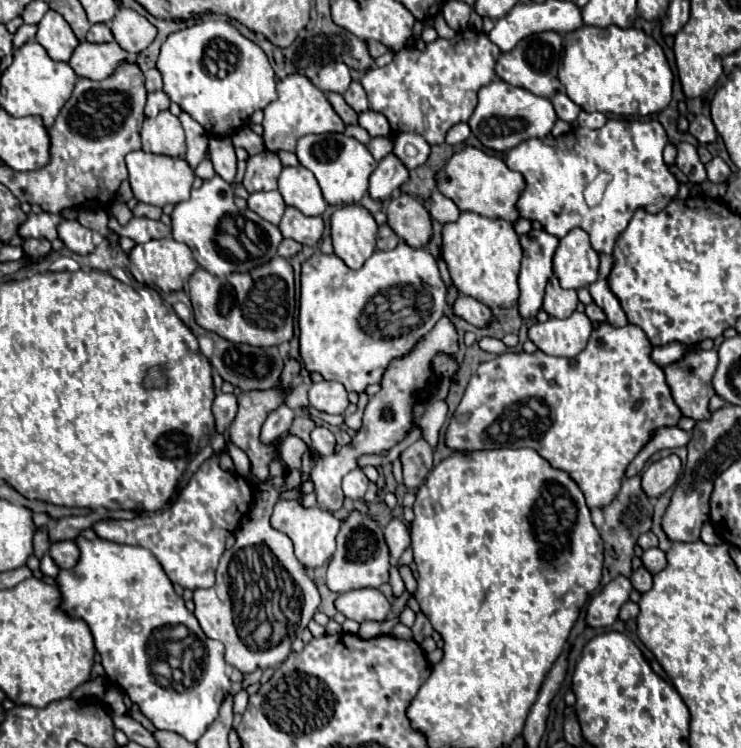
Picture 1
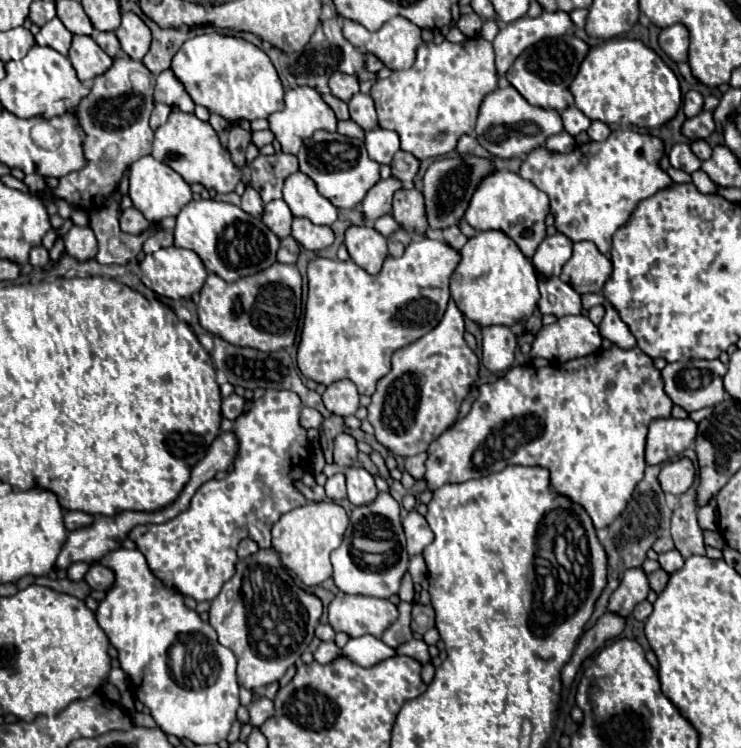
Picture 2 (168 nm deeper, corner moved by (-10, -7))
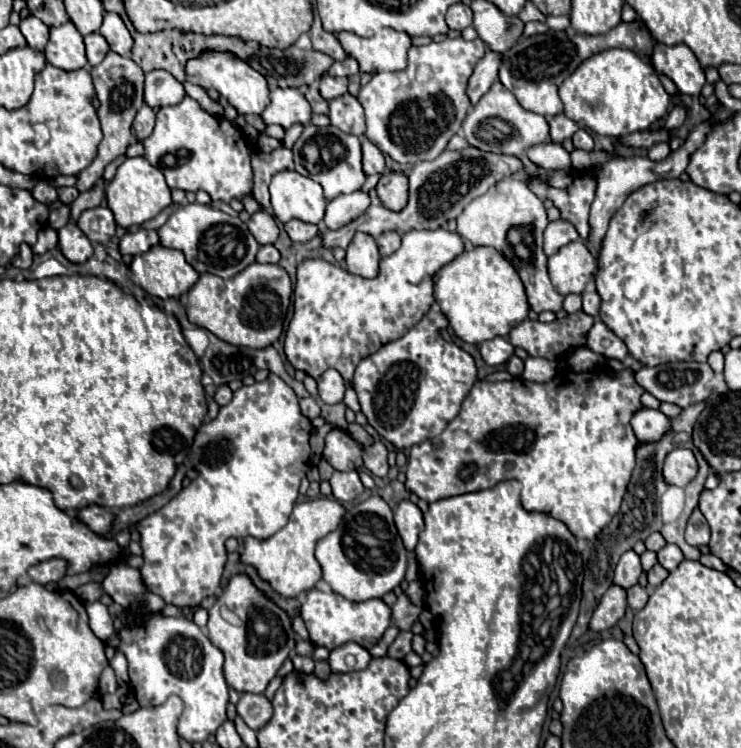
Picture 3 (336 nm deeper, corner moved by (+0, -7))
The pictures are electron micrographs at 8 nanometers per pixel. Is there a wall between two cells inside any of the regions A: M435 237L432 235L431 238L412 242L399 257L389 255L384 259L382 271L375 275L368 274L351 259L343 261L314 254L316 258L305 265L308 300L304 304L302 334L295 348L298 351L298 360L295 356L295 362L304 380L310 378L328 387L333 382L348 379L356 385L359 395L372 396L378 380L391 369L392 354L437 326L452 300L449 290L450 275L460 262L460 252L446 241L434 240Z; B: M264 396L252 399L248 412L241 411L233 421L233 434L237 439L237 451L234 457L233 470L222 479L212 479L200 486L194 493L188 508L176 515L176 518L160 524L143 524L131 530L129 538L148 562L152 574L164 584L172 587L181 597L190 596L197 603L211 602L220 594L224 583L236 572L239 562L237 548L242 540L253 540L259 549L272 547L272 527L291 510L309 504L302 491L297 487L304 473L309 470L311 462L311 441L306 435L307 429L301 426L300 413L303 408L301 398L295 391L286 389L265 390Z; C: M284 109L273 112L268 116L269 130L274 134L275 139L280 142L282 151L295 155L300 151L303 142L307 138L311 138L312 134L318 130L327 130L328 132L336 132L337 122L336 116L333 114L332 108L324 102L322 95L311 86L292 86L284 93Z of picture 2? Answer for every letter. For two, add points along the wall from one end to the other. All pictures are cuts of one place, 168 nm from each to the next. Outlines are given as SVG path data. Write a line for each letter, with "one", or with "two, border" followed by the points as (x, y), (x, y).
A: one
B: one
C: one

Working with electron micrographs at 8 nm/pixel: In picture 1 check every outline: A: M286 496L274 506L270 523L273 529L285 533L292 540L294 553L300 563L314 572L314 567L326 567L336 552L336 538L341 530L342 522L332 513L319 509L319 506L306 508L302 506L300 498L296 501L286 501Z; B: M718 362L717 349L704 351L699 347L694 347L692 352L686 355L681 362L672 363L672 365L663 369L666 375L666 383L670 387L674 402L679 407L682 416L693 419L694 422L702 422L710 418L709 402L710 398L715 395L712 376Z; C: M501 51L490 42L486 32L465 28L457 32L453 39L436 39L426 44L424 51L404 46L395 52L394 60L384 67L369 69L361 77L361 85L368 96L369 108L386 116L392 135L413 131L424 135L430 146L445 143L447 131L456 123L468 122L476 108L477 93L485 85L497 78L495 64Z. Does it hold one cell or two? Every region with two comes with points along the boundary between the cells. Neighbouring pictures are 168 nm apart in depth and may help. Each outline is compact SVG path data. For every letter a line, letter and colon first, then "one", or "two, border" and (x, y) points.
A: one
B: one
C: one

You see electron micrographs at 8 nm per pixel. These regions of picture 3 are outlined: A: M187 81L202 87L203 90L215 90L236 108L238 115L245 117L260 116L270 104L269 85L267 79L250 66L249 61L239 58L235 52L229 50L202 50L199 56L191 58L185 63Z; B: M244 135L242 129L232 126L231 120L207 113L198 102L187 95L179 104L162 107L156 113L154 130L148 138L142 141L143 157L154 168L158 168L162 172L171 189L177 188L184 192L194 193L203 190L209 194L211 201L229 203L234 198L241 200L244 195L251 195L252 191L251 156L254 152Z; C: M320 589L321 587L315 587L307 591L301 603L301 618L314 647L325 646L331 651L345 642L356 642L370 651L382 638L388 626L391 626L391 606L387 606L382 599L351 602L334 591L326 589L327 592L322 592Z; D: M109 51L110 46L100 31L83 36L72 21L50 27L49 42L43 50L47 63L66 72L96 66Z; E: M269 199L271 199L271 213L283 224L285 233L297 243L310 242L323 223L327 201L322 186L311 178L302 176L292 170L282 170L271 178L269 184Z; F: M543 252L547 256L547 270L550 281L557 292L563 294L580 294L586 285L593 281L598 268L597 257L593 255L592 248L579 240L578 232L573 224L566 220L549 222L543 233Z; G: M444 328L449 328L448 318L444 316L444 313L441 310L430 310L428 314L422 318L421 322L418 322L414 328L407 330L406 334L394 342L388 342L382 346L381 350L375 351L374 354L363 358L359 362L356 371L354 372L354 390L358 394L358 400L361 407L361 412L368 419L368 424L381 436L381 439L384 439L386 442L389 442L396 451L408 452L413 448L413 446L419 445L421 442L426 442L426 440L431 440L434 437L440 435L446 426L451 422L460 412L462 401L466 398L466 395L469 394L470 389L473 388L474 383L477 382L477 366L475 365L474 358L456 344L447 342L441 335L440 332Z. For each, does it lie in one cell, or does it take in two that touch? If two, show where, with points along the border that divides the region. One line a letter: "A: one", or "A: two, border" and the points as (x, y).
A: one
B: one
C: one
D: two, border (83, 36), (82, 41), (89, 66)
E: two, border (284, 223), (290, 219), (297, 218), (319, 225)
F: two, border (578, 239), (566, 243), (547, 257)
G: one

